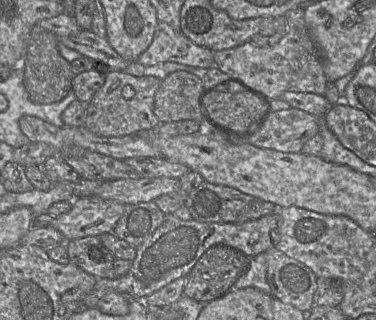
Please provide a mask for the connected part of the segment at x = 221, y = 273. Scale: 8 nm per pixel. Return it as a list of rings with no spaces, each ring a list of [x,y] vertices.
[[[226,245],[210,247],[186,275],[183,295],[201,303],[220,298],[248,270],[249,258]]]

